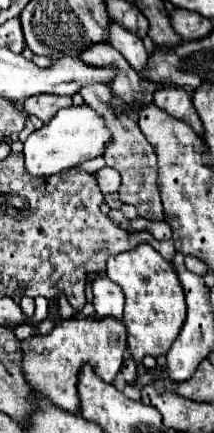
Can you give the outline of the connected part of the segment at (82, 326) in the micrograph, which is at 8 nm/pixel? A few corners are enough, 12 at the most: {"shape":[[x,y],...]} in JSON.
{"shape":[[67,319],[21,341],[27,383],[79,411],[89,363],[115,381],[127,349],[117,319]]}

